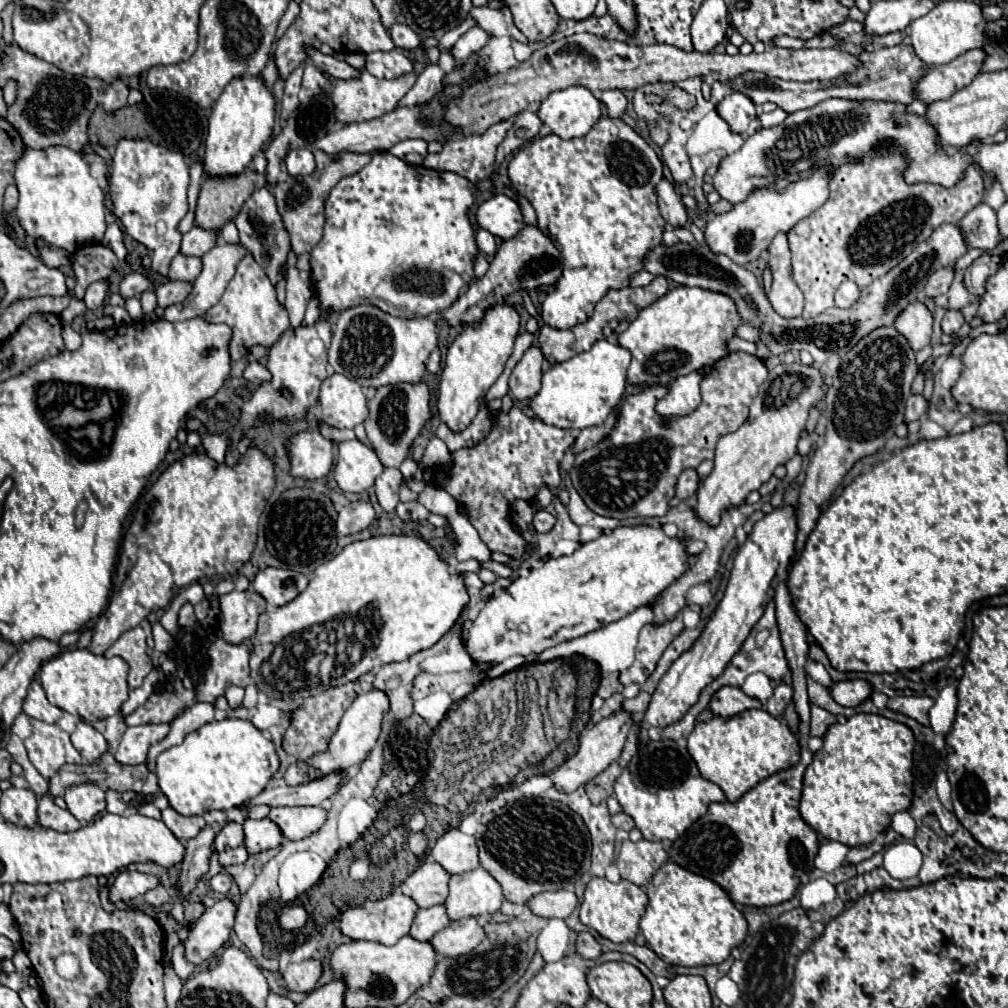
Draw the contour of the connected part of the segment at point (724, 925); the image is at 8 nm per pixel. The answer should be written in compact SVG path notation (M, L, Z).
M673 862L663 864L655 872L651 882L647 884L647 896L649 896L649 904L639 920L639 928L641 928L649 948L667 964L673 964L673 966L721 964L731 954L731 948L739 946L747 936L747 920L733 906L727 892L721 886L717 886L715 882L711 882L703 876L697 876Z

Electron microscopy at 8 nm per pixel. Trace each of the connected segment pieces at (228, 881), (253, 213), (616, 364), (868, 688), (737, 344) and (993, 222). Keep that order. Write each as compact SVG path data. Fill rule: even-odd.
M219 872L217 876L211 878L211 888L213 888L215 892L221 892L221 894L229 892L231 884L233 884L233 878L231 878L227 872Z
M261 186L261 188L253 190L249 200L245 200L241 212L235 216L235 224L239 228L241 244L265 268L265 272L271 278L271 282L277 284L277 280L279 280L279 266L285 264L287 252L289 252L289 234L285 232L285 224L281 220L281 214L277 212L277 202L275 202L273 190L269 186Z
M599 340L589 352L581 352L561 364L551 364L549 370L543 372L543 388L529 400L531 412L541 422L567 430L583 430L603 424L623 396L629 360L631 354L625 348Z
M843 680L835 682L831 688L831 696L841 706L859 706L869 698L869 692L873 692L873 686L867 680Z
M733 336L731 340L727 340L725 346L727 346L727 350L731 350L731 352L743 350L743 352L747 352L747 354L753 354L753 346L751 346L751 342L741 340L741 338L737 338L737 336Z
M979 204L971 212L967 212L961 218L959 228L969 248L991 250L1001 240L999 230L997 230L997 216L987 204Z

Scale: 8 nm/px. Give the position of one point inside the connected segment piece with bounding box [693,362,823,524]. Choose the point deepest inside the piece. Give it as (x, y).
(745, 459)

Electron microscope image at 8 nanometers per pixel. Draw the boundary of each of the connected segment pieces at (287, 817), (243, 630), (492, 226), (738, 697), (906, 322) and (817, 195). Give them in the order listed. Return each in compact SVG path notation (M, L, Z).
M283 806L271 808L269 820L273 820L287 840L303 840L317 832L325 822L327 812L315 806Z
M233 590L229 594L219 595L218 600L221 608L221 638L227 644L241 644L251 638L257 630L259 614L265 612L265 600L251 590Z
M495 194L485 200L475 212L477 224L503 240L513 238L523 228L523 216L517 202L505 194Z
M723 686L721 690L715 692L713 700L709 702L709 710L713 712L713 716L723 716L723 718L741 714L749 708L761 708L761 704L755 698L743 694L735 686Z
M919 300L909 304L895 320L895 328L909 340L915 352L929 344L931 326L933 326L933 316L929 308Z
M827 164L827 166L817 166L811 172L811 176L791 182L783 192L779 192L775 188L757 188L743 202L735 204L729 212L715 214L707 222L705 240L707 240L709 248L715 254L729 256L735 264L741 264L741 266L757 260L769 248L769 244L771 244L773 236L777 236L777 232L787 234L789 228L793 228L793 224L807 218L809 214L813 214L817 208L821 208L825 204L825 200L829 198L831 174L833 174L833 168Z

